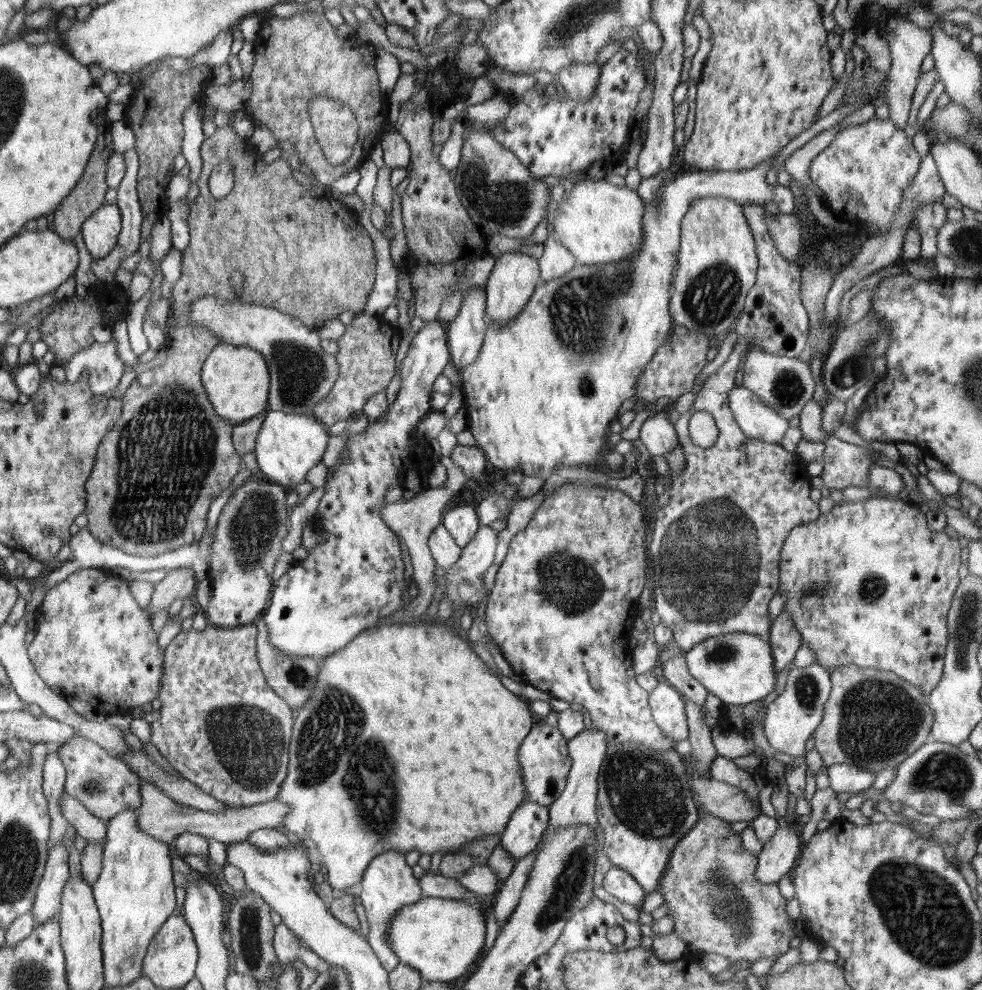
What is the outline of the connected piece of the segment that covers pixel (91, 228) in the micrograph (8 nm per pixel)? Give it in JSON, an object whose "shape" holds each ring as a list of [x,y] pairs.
{"shape":[[[103,204],[81,226],[81,238],[93,260],[103,260],[115,248],[119,232],[123,228],[123,216],[117,206]]]}

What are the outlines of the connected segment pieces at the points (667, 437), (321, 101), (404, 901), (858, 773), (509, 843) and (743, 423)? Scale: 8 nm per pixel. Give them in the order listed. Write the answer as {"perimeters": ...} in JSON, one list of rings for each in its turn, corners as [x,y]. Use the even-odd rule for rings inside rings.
{"perimeters":[[[[659,412],[659,414],[651,414],[645,424],[641,424],[639,430],[639,440],[645,446],[645,450],[651,456],[665,456],[669,454],[675,446],[679,446],[677,440],[677,432],[673,428],[673,424],[669,424],[667,412]]],[[[315,96],[309,102],[309,118],[327,162],[331,162],[331,166],[347,162],[359,134],[349,106],[327,96]]],[[[383,852],[381,856],[375,856],[373,862],[369,864],[369,868],[365,870],[363,880],[357,884],[357,888],[361,890],[359,898],[365,908],[365,920],[369,924],[367,944],[373,948],[381,966],[391,974],[401,962],[399,962],[399,956],[395,956],[395,952],[391,952],[385,930],[387,930],[391,918],[395,916],[395,912],[399,912],[399,908],[411,906],[423,898],[421,896],[423,890],[421,890],[421,886],[417,886],[417,880],[411,876],[411,868],[407,866],[403,852]]],[[[833,764],[827,768],[829,788],[835,794],[861,794],[875,782],[875,774],[849,764]]],[[[521,802],[517,810],[511,814],[505,830],[501,832],[499,846],[507,850],[517,862],[531,854],[547,832],[549,824],[549,806],[541,806],[535,802]]],[[[735,386],[729,392],[729,408],[747,440],[759,440],[771,446],[781,446],[785,432],[789,430],[787,418],[761,404],[761,400],[743,386]]]]}

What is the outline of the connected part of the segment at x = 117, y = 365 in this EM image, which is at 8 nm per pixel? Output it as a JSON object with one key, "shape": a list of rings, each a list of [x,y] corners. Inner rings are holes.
{"shape":[[[111,338],[109,342],[93,342],[83,352],[75,352],[71,360],[67,360],[67,364],[63,366],[65,382],[79,382],[81,374],[87,374],[87,386],[93,396],[99,398],[107,392],[113,392],[119,384],[119,378],[125,374],[125,364],[119,360],[115,346],[117,344]]]}

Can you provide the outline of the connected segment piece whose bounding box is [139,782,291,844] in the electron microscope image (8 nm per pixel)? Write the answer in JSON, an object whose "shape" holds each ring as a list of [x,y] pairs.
{"shape":[[[141,784],[141,806],[139,806],[139,828],[147,832],[149,836],[155,836],[161,842],[173,844],[173,840],[183,834],[183,832],[193,832],[197,836],[203,836],[205,840],[217,840],[221,844],[235,844],[235,842],[245,842],[251,832],[255,830],[265,830],[265,828],[279,828],[285,822],[285,816],[291,812],[289,804],[271,800],[263,802],[257,806],[249,808],[229,808],[229,810],[219,810],[219,812],[201,812],[195,808],[185,808],[177,802],[173,802],[169,796],[159,792],[151,784]]]}

